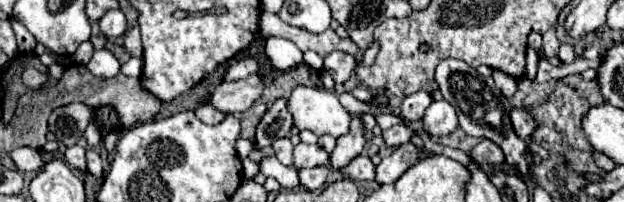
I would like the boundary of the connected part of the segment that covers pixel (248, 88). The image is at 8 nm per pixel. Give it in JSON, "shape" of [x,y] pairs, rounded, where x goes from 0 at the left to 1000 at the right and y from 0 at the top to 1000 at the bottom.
{"shape":[[[397,371],[397,391],[359,401],[346,431],[340,470],[340,520],[356,559],[391,559],[420,470],[420,401],[413,371]]]}

